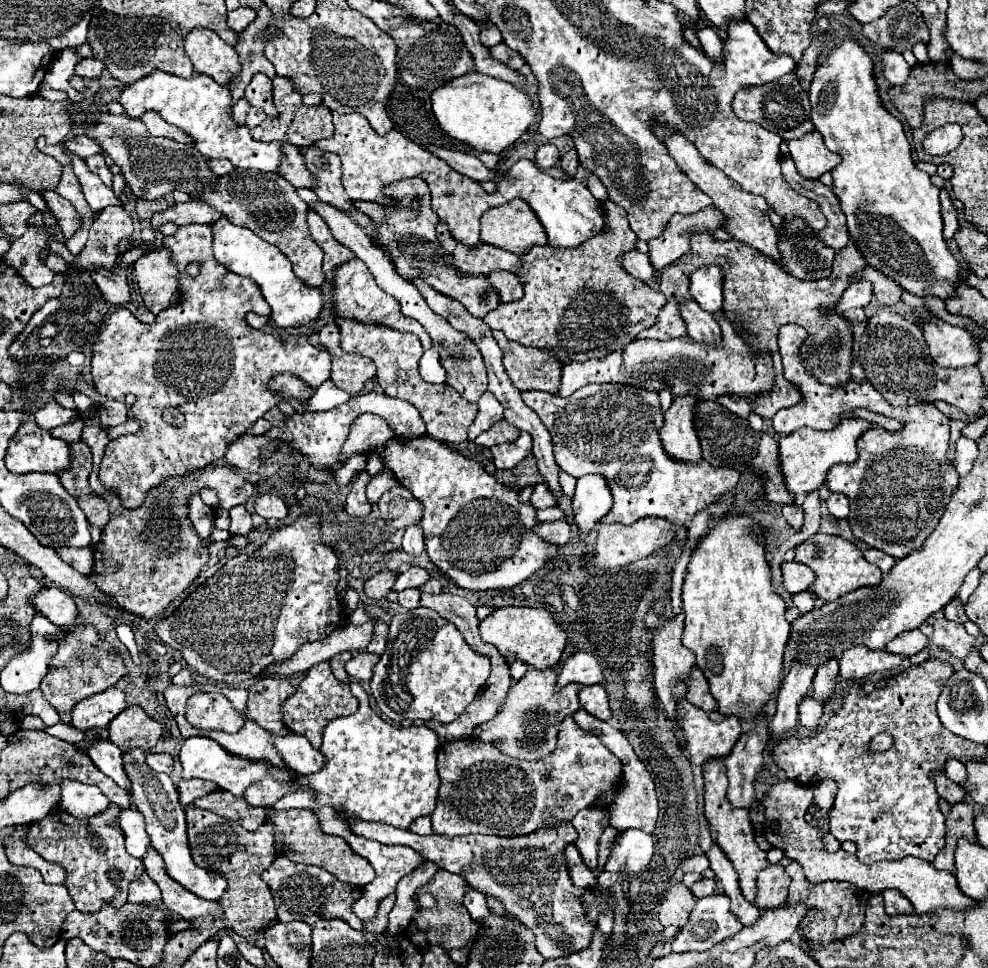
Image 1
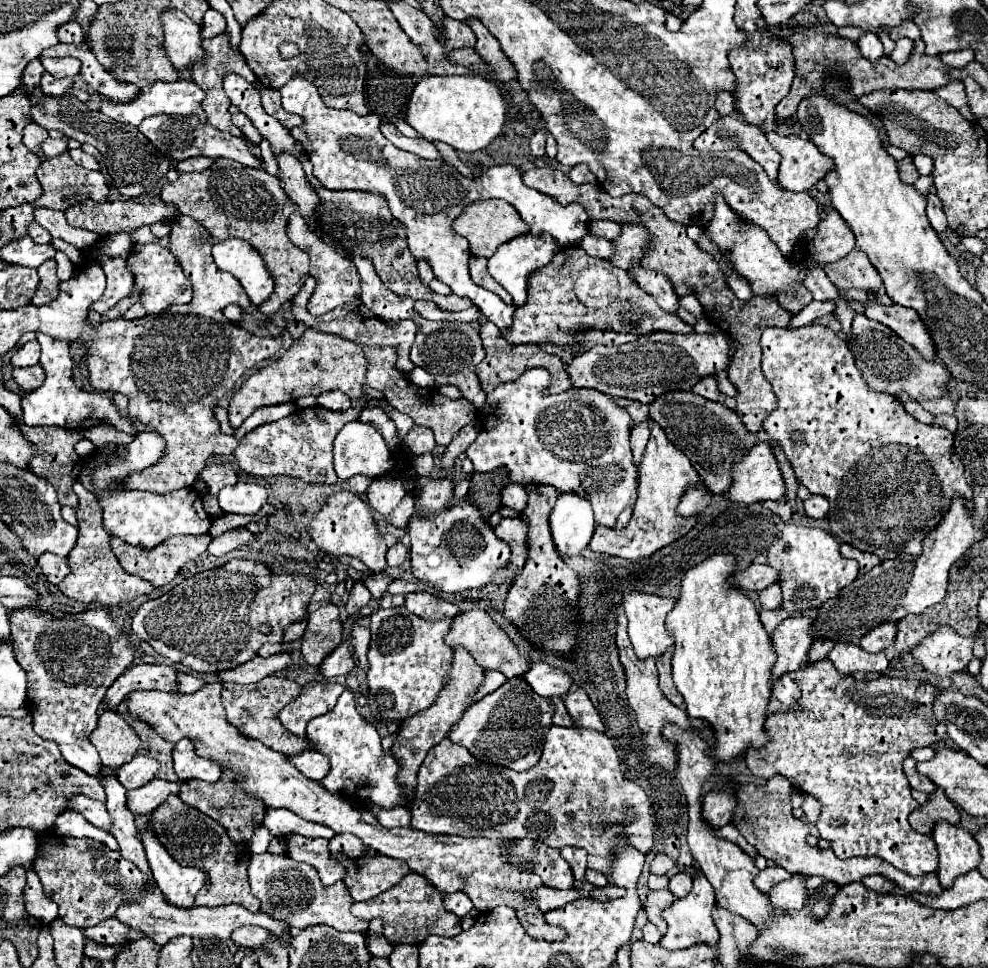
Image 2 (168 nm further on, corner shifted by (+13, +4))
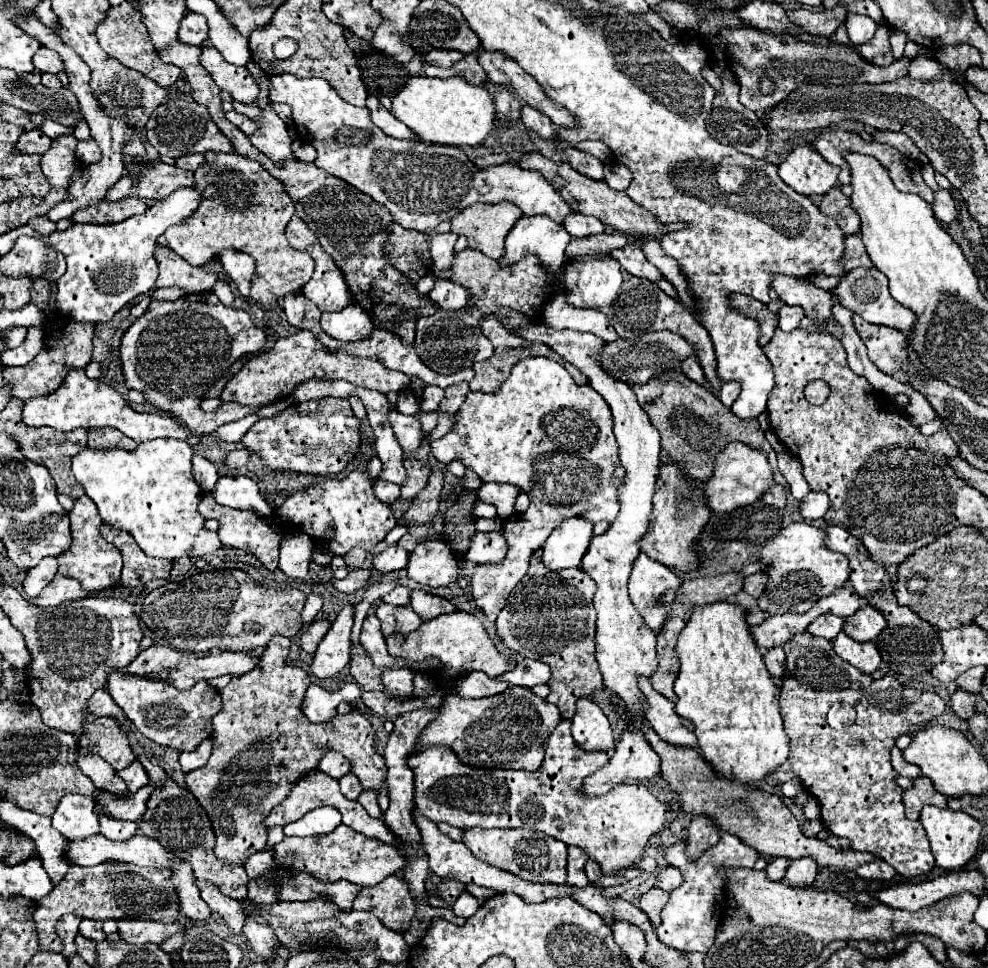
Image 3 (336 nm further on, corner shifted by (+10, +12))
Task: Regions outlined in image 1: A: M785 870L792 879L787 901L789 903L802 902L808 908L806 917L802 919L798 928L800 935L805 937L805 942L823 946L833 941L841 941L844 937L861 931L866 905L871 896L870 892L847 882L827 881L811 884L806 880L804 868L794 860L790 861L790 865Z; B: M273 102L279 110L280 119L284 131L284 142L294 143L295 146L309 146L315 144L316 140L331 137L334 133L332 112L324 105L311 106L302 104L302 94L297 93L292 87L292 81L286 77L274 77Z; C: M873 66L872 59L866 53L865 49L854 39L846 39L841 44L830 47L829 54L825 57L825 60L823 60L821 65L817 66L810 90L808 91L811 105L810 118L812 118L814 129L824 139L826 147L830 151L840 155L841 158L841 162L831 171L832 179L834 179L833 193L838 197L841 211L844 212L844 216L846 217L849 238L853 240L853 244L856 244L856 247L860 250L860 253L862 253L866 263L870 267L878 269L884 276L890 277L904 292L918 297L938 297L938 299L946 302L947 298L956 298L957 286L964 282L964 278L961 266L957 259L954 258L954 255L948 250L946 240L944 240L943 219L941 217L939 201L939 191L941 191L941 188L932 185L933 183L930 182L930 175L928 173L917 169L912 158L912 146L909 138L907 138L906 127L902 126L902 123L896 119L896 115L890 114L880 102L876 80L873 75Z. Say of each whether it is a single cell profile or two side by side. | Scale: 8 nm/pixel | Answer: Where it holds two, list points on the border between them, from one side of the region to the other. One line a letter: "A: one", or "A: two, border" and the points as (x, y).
A: one
B: one
C: one

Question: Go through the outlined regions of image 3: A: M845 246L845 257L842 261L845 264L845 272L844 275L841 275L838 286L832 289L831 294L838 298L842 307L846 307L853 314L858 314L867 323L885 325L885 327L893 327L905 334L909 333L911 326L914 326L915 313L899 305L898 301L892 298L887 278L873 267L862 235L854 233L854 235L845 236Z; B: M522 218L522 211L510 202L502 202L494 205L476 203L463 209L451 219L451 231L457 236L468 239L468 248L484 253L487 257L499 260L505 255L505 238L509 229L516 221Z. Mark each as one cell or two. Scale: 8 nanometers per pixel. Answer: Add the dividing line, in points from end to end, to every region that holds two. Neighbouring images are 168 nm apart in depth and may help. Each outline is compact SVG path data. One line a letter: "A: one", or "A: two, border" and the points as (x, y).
A: two, border (872, 266), (869, 268), (857, 266), (845, 272)
B: one

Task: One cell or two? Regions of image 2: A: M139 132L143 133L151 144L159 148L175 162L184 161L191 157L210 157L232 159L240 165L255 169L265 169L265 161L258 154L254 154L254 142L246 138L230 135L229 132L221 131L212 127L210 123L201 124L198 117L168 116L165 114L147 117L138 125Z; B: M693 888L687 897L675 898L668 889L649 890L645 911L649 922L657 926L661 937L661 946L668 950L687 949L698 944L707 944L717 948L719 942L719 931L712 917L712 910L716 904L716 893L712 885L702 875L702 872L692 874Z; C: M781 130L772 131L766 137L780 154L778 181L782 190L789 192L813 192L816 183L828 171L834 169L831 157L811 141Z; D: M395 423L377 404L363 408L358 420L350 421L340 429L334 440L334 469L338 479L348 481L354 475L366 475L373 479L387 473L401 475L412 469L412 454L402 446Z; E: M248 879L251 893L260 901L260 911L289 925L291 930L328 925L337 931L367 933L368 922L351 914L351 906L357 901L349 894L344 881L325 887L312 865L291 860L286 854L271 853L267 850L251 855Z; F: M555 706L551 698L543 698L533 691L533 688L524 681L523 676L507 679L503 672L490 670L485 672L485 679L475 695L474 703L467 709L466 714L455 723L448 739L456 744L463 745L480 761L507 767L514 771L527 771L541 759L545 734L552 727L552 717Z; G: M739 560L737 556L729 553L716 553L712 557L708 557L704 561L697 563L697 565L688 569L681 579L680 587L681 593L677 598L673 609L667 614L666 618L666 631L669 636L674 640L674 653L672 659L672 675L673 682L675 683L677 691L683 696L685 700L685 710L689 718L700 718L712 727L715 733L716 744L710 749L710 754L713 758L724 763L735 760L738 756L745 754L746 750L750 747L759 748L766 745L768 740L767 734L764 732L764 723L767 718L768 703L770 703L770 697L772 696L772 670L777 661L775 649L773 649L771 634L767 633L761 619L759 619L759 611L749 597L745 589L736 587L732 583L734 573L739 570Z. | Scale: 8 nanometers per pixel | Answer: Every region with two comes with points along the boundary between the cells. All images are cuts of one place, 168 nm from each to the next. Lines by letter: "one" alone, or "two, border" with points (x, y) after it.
A: one
B: two, border (676, 898), (661, 914), (662, 919), (667, 925), (666, 931), (662, 935)
C: one
D: two, border (358, 419), (360, 422), (369, 423), (392, 446), (400, 445)
E: one
F: two, border (508, 679), (491, 691), (474, 702)
G: one

